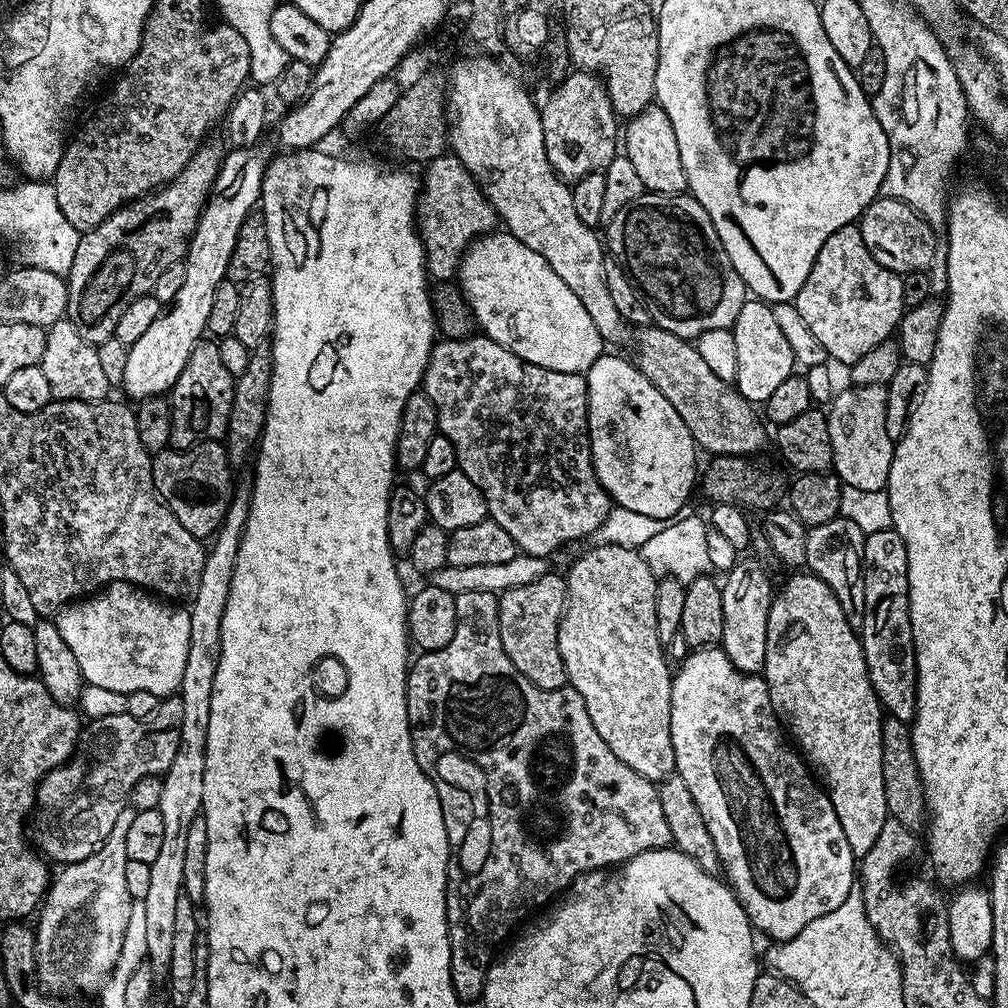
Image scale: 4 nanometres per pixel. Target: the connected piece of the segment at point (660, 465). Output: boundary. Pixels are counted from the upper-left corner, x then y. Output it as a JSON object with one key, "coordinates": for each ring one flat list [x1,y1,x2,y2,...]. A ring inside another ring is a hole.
{"coordinates":[[611,354,599,356,594,362,594,366,588,368,586,379,588,381,588,441,592,447,592,461,598,482,612,497,613,505,626,510,635,510,637,514,647,514,650,518,658,518,665,522,679,517,685,511,684,503,687,502,692,488,694,492,698,484,698,464,696,468,698,449,686,422,682,422,682,418,678,418,678,410,674,410,674,406,670,406,670,402,666,402,666,398,662,398,660,391,641,374,631,359,623,360,622,357,611,356]]}

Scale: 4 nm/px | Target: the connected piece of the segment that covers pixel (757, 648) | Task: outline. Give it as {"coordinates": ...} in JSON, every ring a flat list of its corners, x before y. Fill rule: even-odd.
{"coordinates":[[737,559,736,564,722,580,722,638,726,658,743,672,760,674,766,662,766,622,770,618,770,606,774,595,774,584,768,572,756,560]]}

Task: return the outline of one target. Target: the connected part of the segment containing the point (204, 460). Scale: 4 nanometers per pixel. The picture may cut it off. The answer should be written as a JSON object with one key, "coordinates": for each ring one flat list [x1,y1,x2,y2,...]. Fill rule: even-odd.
{"coordinates":[[204,438,191,448,165,450,152,456,152,477,156,493,172,511,174,518,178,518,178,522,182,522,190,534,201,538,215,537,220,531,220,523,234,495,232,475,234,469,228,461,228,451,216,438]]}

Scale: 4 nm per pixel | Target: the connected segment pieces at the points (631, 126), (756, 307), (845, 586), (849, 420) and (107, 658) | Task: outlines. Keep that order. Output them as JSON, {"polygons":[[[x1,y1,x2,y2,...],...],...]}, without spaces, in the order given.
{"polygons":[[[653,102,647,104,637,116,631,117,622,128,622,148,634,162,645,189,649,192,661,192,667,196,680,194,687,189,686,170,682,170,682,154,678,154,678,138,674,138,674,126,666,118,666,110]],[[755,298,745,299,731,329,738,357,734,386,740,391,742,398,746,398,753,406,762,406,770,398,770,394,774,394,777,386,794,375,797,363,790,350,790,342,786,342,782,329,778,327,773,305]],[[839,515,830,522,822,522,822,526,807,529,807,534,805,560,807,571,813,576,822,578,822,582,826,582,826,586,830,586,834,598,838,598,838,606,842,606,842,614,846,614,848,625,851,628,860,629,864,621,864,569,862,567,862,557,864,555,864,537,866,533,858,526,854,526,854,522,850,522,844,516]],[[883,384,848,386,845,392,840,390,833,395,826,415,830,426,832,468,841,484,855,486,858,490,883,492,887,489,894,451,894,438,886,434,887,401,888,389]],[[119,580,117,584,109,584,103,590,61,608,54,622,66,646,70,646,74,658,78,658,78,666,87,683,125,694,146,690,161,698,171,697,179,689,182,670,186,670,186,654,190,650,187,607,165,602,145,589]]]}

